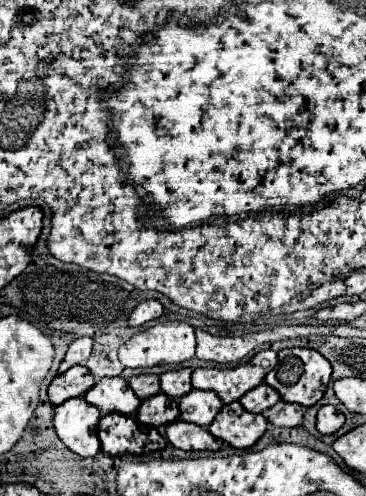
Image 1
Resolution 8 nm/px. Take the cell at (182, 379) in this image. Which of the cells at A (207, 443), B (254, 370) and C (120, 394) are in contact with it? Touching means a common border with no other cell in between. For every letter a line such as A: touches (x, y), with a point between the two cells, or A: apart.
A: apart
B: touches (191, 379)
C: apart

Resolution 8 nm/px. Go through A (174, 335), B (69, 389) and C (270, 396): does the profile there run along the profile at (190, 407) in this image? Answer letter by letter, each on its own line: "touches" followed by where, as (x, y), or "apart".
A: apart
B: apart
C: apart

